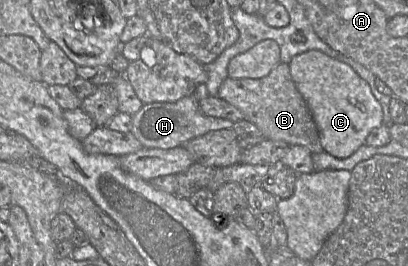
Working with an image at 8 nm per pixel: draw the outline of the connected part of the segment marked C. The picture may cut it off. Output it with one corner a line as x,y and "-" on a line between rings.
309,50
288,64
293,82
304,98
319,131
321,145
328,154
344,159
365,144
369,133
383,125
383,109
369,84
346,63
319,50

